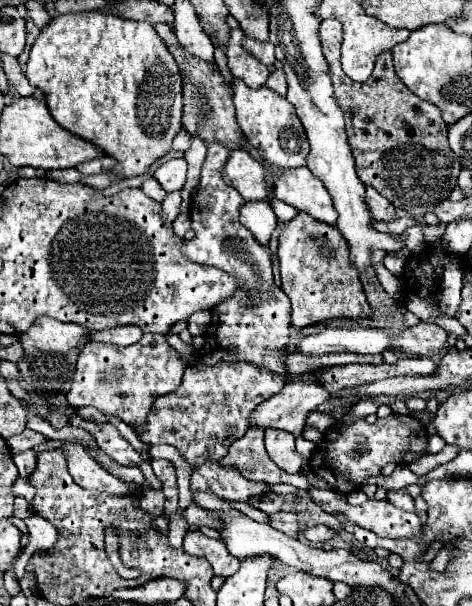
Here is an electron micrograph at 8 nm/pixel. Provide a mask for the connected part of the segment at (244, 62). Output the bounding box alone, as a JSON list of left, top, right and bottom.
[227,28,269,88]

